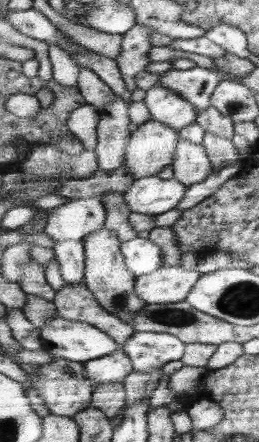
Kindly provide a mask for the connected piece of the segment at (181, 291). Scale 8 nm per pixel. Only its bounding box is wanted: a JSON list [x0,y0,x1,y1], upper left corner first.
[136,264,202,303]

